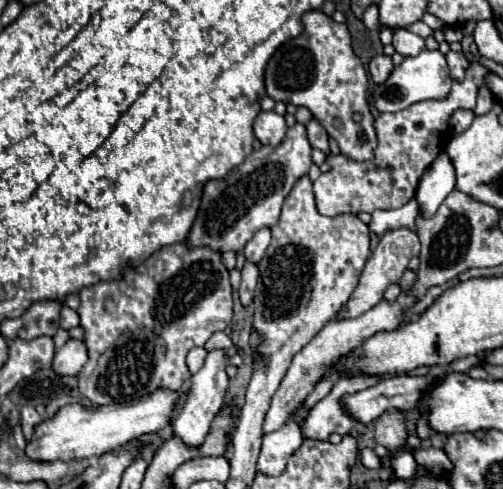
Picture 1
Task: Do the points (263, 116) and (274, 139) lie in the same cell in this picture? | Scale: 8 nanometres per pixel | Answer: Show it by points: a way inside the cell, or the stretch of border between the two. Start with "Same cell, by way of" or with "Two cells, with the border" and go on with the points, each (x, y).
Same cell, by way of (277, 135)

